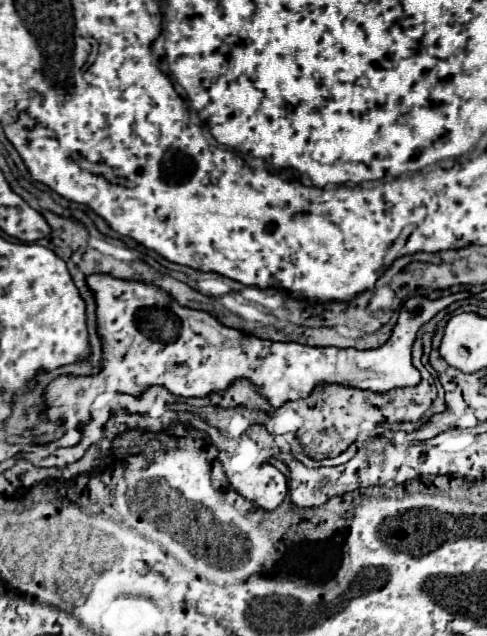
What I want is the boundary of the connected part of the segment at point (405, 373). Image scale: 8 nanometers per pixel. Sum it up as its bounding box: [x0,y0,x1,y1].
[38,274,458,450]

